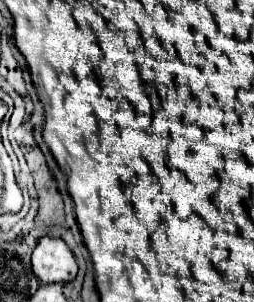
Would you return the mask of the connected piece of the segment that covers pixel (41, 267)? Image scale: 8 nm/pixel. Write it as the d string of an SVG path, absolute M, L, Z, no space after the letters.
M42 237L32 253L32 271L42 283L68 283L78 273L78 263L62 239Z

